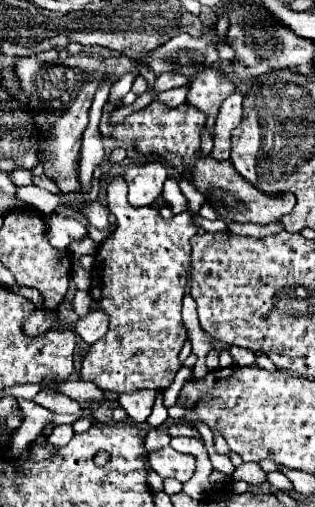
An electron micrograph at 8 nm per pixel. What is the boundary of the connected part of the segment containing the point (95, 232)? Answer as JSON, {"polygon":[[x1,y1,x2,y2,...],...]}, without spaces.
{"polygon":[[89,224,88,234,95,240,95,242,99,242,99,244,102,244,112,233,115,226,113,224,110,224,105,230,99,230,98,228,95,228,93,225]]}

